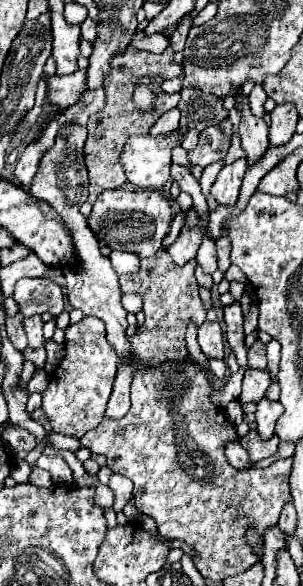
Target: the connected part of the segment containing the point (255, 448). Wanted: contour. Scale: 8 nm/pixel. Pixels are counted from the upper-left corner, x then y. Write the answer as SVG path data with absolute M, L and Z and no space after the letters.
M250 430L246 436L242 436L242 446L246 448L248 456L250 456L250 461L258 462L262 459L268 458L268 456L274 456L276 454L276 448L278 448L278 438L276 434L264 442L256 430Z

